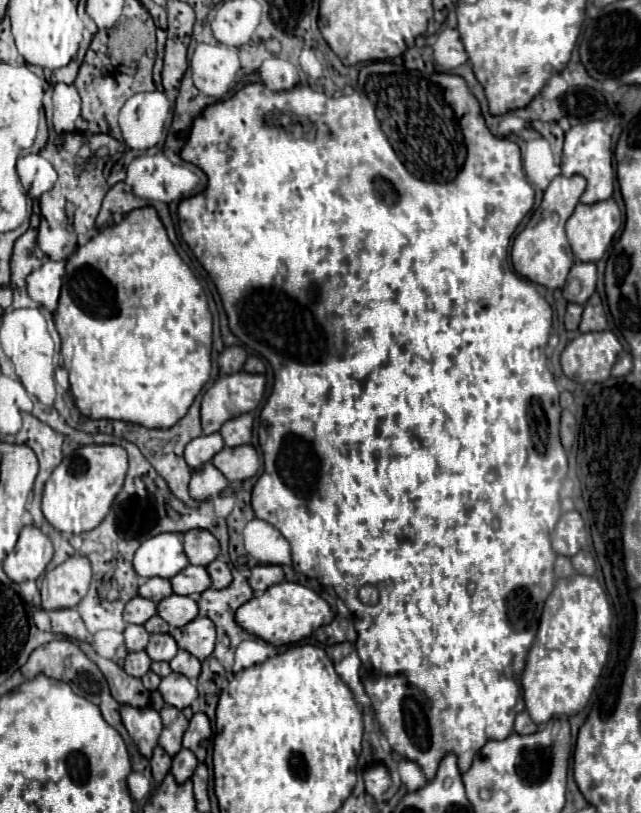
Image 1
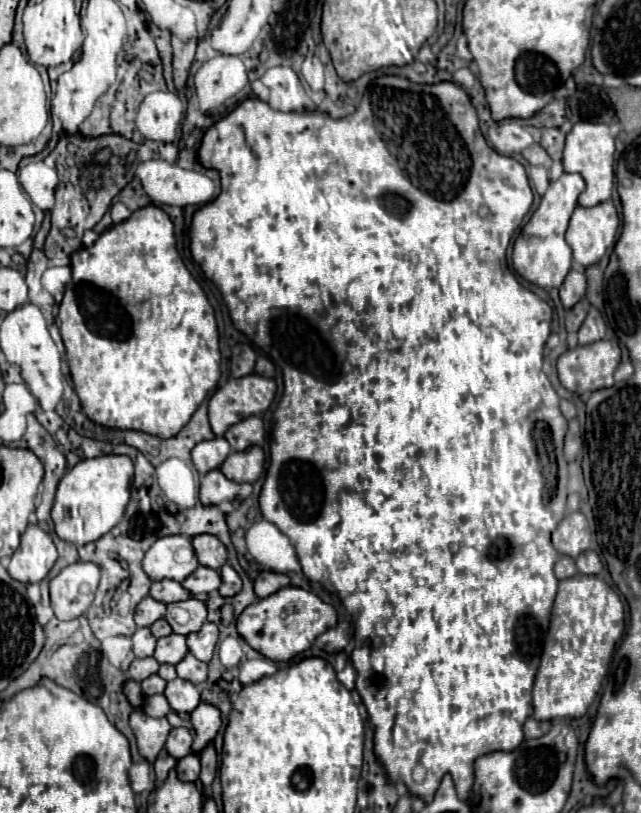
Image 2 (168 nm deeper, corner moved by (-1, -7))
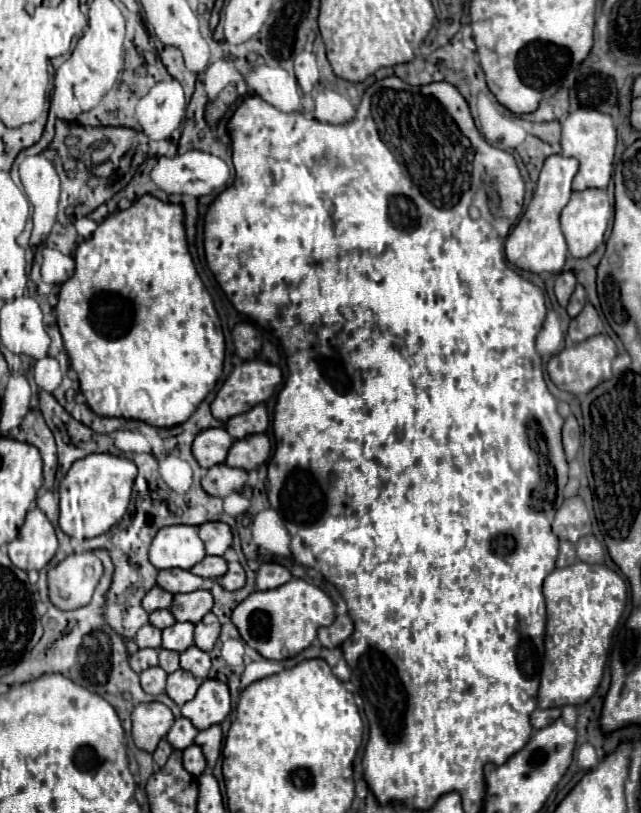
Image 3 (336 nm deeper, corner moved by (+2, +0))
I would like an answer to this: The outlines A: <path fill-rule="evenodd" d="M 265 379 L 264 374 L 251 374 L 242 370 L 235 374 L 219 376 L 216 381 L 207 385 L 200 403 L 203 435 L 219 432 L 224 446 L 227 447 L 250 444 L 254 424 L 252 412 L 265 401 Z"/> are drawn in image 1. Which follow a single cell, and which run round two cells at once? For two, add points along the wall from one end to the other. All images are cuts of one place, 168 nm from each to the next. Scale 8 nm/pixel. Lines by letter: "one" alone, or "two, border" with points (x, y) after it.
A: two, border (251, 412), (245, 412), (229, 418), (220, 427), (219, 431)

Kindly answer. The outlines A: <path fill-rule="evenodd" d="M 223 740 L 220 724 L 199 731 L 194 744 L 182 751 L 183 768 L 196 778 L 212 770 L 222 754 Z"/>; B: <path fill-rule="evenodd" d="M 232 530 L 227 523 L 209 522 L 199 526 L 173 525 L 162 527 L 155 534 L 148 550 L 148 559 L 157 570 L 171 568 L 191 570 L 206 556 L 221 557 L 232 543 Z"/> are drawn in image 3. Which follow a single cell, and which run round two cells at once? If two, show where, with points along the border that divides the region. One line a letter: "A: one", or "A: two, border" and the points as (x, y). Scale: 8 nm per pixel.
A: two, border (193, 744), (196, 744), (201, 750), (207, 770)
B: two, border (198, 526), (198, 537), (202, 542), (206, 555)

